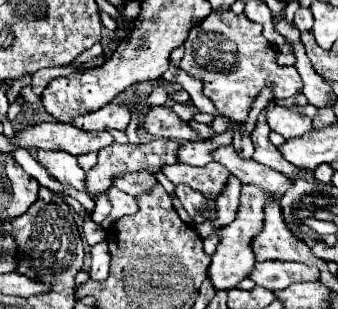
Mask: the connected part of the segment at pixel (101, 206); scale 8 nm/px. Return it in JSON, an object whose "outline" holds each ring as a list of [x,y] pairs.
{"outline":[[[107,192],[97,194],[97,198],[95,198],[95,210],[93,210],[93,214],[91,214],[93,222],[101,224],[101,222],[109,216],[109,212],[111,212],[111,204],[109,204],[109,196],[107,196]]]}

